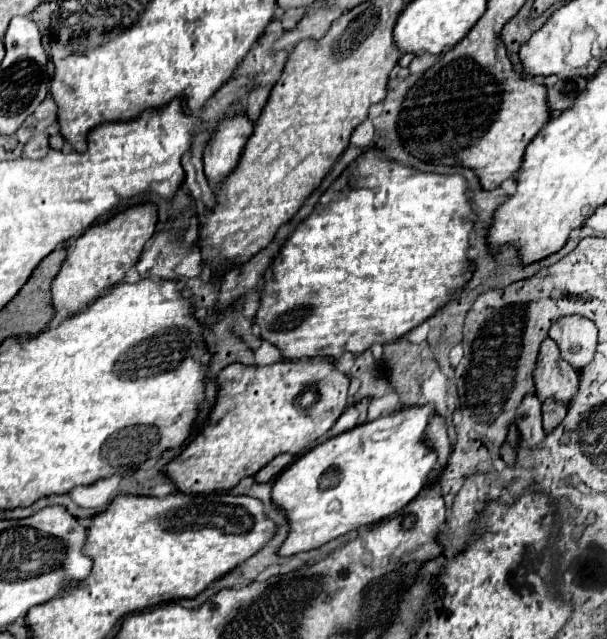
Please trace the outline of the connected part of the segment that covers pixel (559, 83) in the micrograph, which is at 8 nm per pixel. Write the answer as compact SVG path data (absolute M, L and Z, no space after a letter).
M547 76L543 80L545 88L547 88L547 106L549 110L565 110L569 106L573 106L575 102L575 96L579 90L585 90L585 78L579 78L577 82L575 80L561 80L557 76Z

